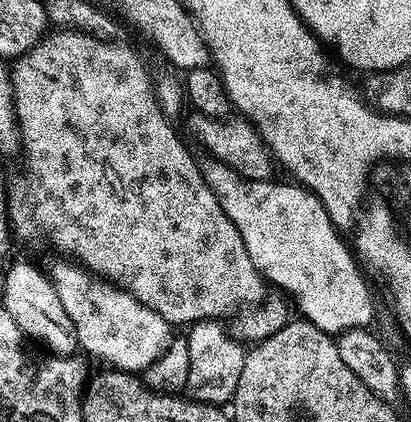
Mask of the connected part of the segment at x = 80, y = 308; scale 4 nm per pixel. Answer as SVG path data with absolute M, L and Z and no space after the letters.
M62 259L66 260L58 260L51 268L48 268L48 275L54 284L56 294L60 296L65 313L72 320L72 326L75 328L78 339L78 348L82 352L86 351L87 357L95 356L96 359L106 363L103 365L119 372L145 373L146 368L152 366L152 362L156 362L156 358L160 358L160 354L164 354L164 350L170 344L172 325L164 318L160 318L160 314L156 314L156 310L144 306L132 293L116 286L114 281L91 271L73 259Z

